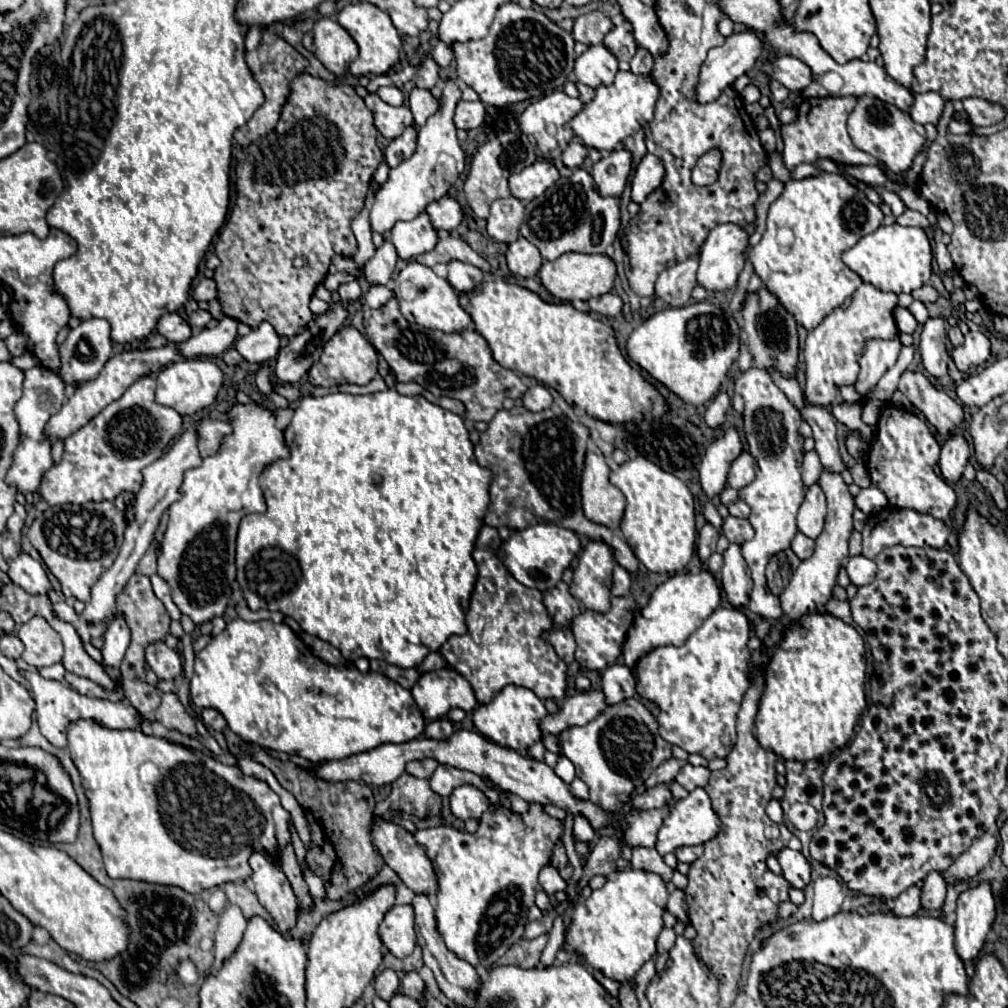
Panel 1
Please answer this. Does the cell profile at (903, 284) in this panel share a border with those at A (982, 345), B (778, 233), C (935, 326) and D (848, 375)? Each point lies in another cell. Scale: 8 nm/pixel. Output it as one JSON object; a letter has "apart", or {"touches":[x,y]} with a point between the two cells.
{"A":"apart","B":{"touches":[851,247]},"C":"apart","D":{"touches":[879,289]}}

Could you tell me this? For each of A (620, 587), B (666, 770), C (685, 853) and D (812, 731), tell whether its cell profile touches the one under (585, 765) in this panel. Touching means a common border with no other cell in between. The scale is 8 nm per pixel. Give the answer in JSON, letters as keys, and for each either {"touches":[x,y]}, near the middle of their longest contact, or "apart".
{"A":"apart","B":{"touches":[656,768]},"C":"apart","D":"apart"}

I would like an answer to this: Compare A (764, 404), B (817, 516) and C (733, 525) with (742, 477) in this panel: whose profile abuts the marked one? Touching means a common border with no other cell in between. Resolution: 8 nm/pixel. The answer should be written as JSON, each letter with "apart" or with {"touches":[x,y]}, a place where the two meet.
{"A":{"touches":[755,470]},"B":"apart","C":"apart"}

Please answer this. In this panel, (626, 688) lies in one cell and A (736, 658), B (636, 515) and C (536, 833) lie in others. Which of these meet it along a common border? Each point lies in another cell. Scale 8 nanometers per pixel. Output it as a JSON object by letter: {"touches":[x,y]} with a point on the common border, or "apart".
{"A":{"touches":[636,681]},"B":"apart","C":"apart"}

